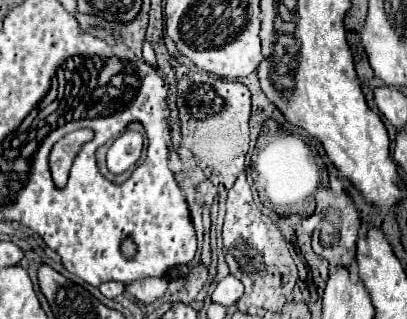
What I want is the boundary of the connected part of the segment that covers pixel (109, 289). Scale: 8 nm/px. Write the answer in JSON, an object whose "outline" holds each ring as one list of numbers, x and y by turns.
{"outline":[[104,282,98,288,106,298,116,298,116,296,124,294,124,284,122,282]]}

